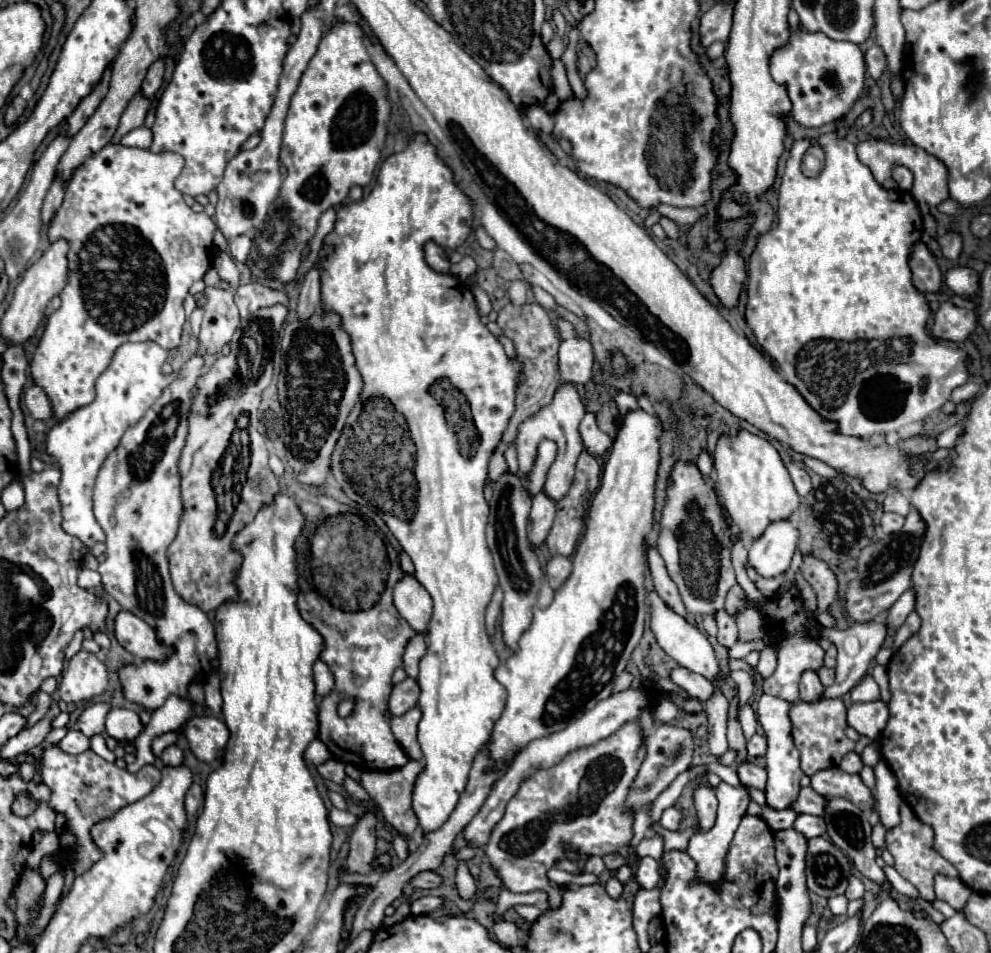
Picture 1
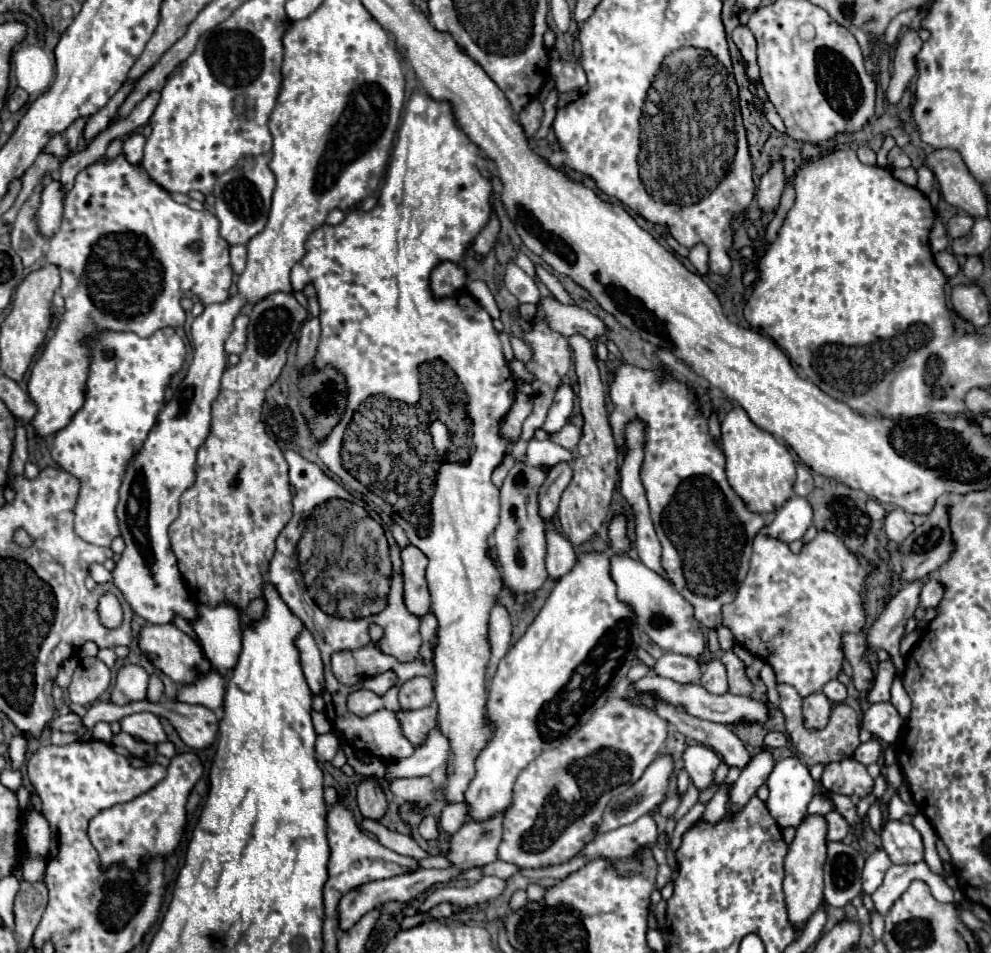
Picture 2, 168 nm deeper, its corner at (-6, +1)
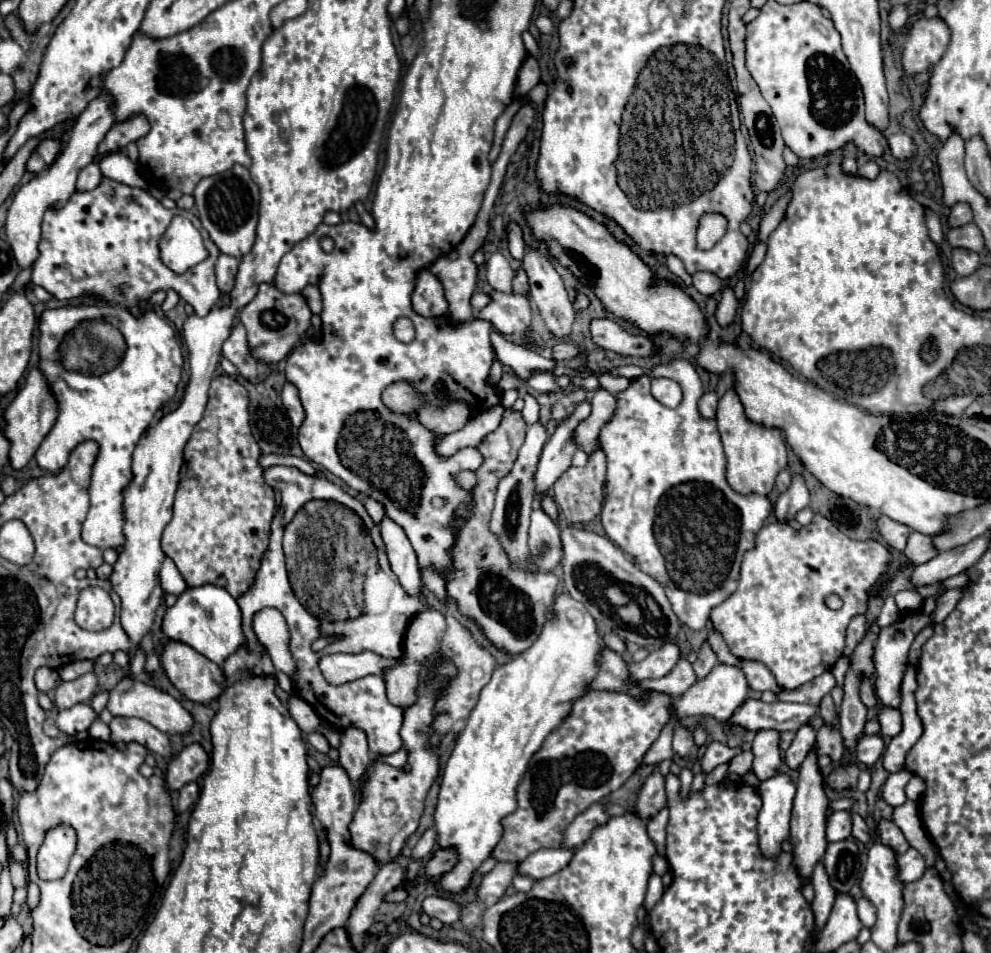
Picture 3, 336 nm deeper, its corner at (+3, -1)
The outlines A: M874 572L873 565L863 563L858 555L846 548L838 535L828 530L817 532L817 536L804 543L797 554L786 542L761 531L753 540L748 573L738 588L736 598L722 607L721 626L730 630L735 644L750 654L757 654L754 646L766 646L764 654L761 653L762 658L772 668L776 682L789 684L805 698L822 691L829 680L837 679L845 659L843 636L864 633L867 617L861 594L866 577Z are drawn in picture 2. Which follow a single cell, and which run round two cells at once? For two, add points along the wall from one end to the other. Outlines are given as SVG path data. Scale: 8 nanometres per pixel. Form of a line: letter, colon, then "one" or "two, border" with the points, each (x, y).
A: one

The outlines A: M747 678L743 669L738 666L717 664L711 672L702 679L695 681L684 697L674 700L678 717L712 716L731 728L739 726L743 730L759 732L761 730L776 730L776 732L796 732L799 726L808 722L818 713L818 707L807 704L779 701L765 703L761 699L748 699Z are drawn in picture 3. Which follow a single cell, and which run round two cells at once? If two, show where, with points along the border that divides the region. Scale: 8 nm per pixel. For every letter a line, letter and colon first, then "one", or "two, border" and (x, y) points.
A: two, border (747, 699), (729, 716), (727, 723)

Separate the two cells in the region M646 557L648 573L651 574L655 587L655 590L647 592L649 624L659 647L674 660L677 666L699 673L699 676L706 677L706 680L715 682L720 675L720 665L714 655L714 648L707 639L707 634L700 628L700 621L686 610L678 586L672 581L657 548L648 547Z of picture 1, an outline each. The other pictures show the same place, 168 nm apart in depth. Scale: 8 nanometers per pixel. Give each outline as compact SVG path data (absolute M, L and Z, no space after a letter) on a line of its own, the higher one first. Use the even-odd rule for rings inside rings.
M647 548L647 563L649 568L649 574L653 579L655 592L658 594L660 599L664 601L664 604L668 606L674 613L680 615L680 617L686 619L690 625L699 628L700 621L691 615L680 596L678 586L674 584L672 578L670 577L667 567L660 556L660 552L657 548Z
M655 590L647 592L647 606L649 609L650 628L658 642L659 647L672 658L677 666L688 669L699 676L706 677L706 680L715 682L720 675L720 665L714 655L714 648L707 639L707 634L702 628L696 628L686 619L674 613L664 601L660 599Z

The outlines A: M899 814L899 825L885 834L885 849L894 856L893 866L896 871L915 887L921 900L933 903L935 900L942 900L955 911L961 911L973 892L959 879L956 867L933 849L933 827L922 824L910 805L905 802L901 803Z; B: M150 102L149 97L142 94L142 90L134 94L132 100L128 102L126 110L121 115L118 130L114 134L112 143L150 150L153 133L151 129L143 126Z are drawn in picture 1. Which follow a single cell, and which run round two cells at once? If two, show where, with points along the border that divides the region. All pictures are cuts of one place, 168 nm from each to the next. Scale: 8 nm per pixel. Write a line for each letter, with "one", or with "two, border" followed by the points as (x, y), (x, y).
A: two, border (958, 878), (938, 874), (934, 878), (935, 899)
B: two, border (143, 126), (132, 128), (119, 140), (120, 143)

